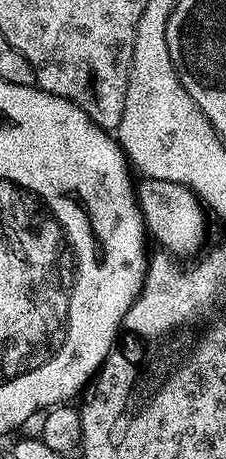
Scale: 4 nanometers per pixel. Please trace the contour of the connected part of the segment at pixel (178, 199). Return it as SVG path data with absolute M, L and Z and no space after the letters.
M139 179L136 184L138 210L151 237L159 240L165 251L179 258L194 258L203 251L206 240L206 216L208 212L194 191L167 180Z

